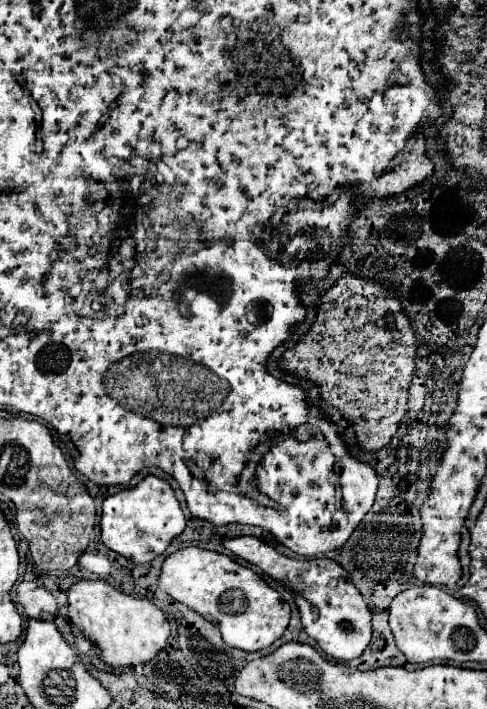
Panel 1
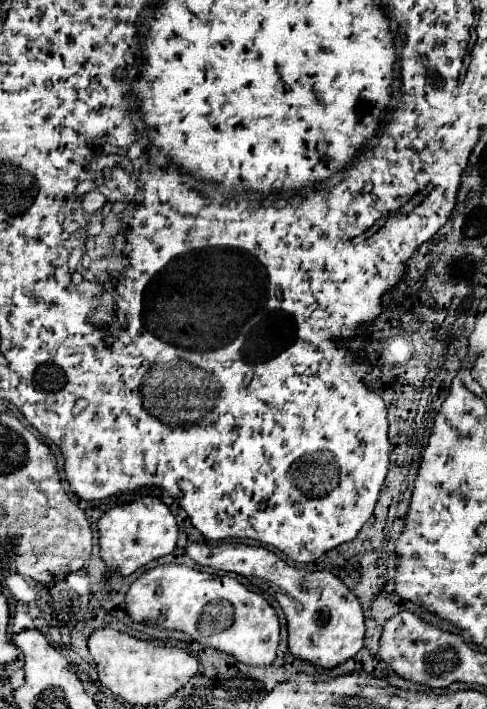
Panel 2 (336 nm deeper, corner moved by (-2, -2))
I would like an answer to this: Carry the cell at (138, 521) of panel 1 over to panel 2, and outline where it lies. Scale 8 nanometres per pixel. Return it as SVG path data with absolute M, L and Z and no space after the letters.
M143 496L129 504L107 510L99 518L97 526L99 526L99 534L101 534L99 536L101 558L109 570L119 572L121 576L129 576L137 568L143 568L145 564L165 556L165 554L171 554L175 550L175 544L179 538L175 516L155 496Z

